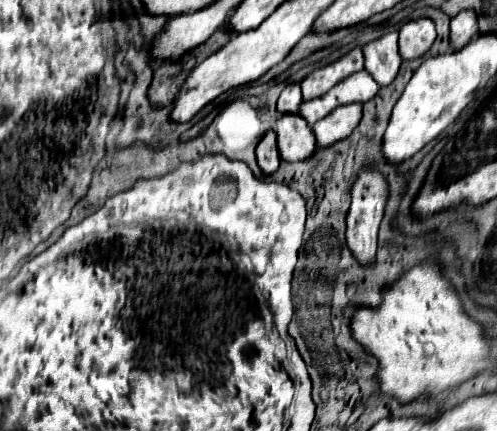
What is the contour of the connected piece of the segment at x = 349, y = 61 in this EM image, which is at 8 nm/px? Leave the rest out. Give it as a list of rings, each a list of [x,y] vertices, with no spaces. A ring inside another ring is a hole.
[[[353,48],[349,50],[345,56],[341,56],[339,60],[317,68],[315,72],[311,72],[309,76],[303,78],[301,88],[303,88],[303,98],[319,98],[321,94],[325,94],[331,86],[335,86],[341,78],[357,72],[363,68],[363,58],[361,58],[361,48]]]

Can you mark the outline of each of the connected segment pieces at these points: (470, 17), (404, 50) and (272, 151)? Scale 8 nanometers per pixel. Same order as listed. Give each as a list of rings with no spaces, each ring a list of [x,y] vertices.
[[[463,10],[451,20],[451,44],[453,48],[461,48],[465,42],[469,42],[479,32],[477,24],[477,12],[475,10]]]
[[[431,18],[409,20],[399,30],[399,54],[403,60],[423,56],[435,40],[435,22]]]
[[[267,132],[259,146],[257,146],[257,162],[261,166],[261,170],[265,174],[273,174],[279,164],[281,164],[281,156],[277,154],[277,138],[275,138],[275,132]]]

